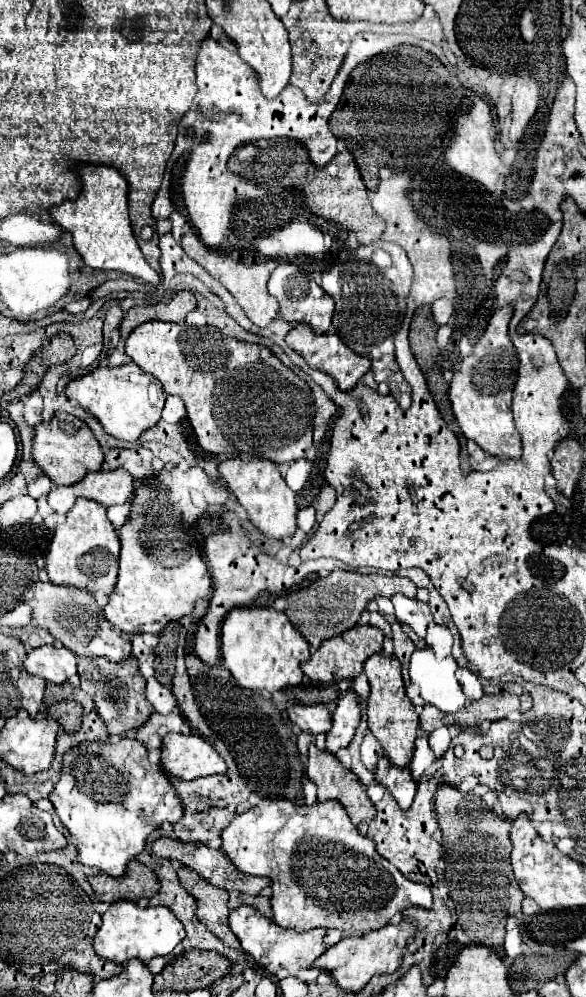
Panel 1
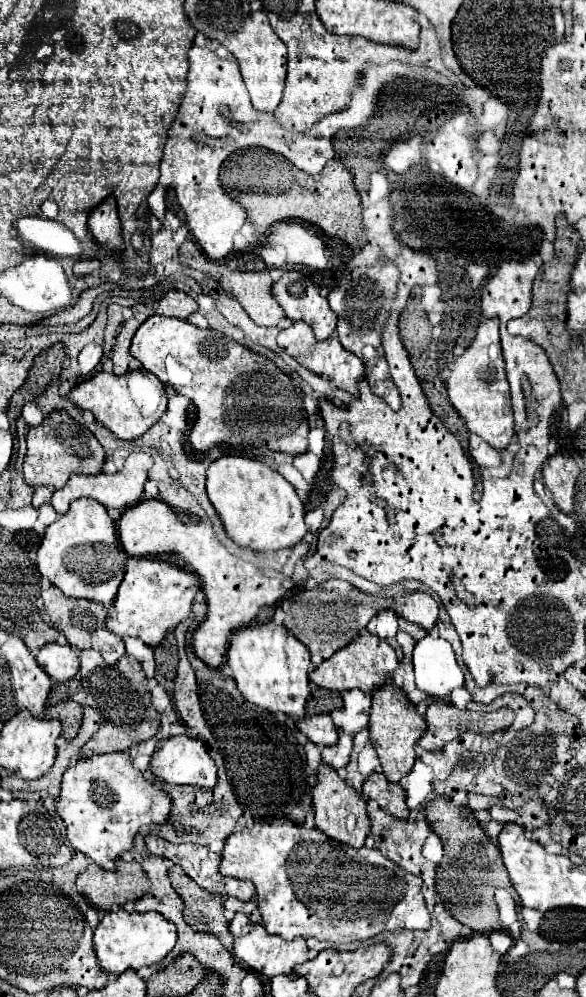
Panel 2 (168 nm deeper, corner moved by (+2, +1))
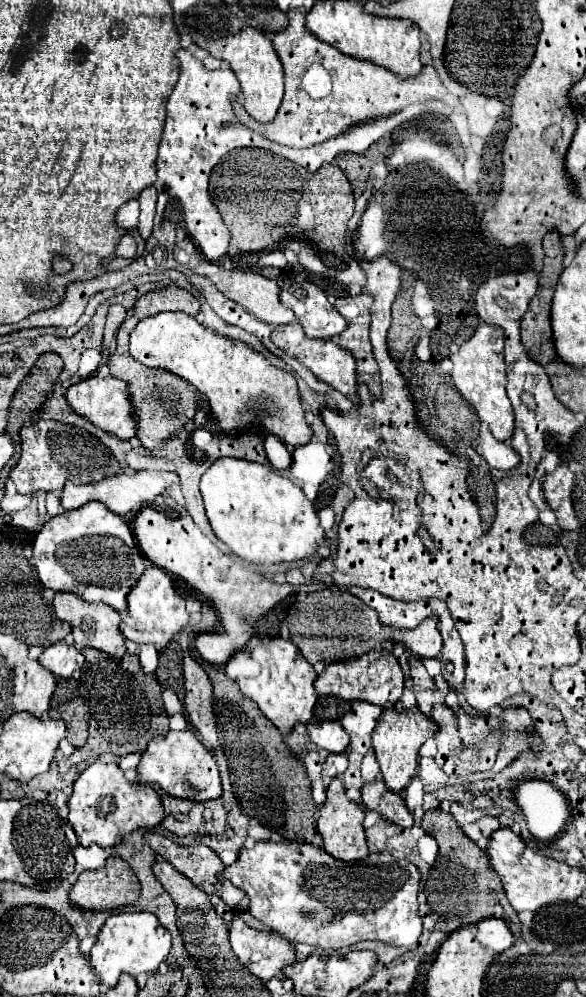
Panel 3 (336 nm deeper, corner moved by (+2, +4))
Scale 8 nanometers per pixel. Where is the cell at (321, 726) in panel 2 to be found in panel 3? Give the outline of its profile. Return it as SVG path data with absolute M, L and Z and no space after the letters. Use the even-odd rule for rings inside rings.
M312 721L306 725L308 737L318 749L326 749L328 753L344 753L350 745L348 733L342 729L340 721Z

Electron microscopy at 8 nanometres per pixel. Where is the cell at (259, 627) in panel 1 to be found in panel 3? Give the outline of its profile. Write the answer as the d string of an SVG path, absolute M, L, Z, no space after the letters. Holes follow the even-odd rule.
M284 637L262 639L254 649L250 649L250 657L256 662L258 674L253 677L236 679L242 695L250 697L258 709L280 729L280 733L288 733L294 723L310 723L312 709L316 705L314 695L314 667L300 655L300 649Z

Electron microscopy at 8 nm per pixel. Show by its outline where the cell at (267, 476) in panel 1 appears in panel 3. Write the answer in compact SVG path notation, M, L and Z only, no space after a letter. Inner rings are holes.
M220 457L202 475L200 493L204 497L206 515L216 537L246 561L274 565L280 561L306 559L318 551L318 541L324 537L324 529L320 527L312 501L308 501L302 489L296 487L288 477L282 477L272 465L260 465L234 457Z

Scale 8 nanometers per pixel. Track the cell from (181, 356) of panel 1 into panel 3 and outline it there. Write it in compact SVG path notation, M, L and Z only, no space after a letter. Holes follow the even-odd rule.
M158 313L142 319L130 333L130 355L192 383L210 403L210 417L224 433L276 435L288 447L306 445L312 439L294 375L274 367L248 345L202 327L186 313Z

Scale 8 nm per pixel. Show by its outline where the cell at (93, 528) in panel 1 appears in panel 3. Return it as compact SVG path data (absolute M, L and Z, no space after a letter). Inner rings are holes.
M100 501L52 517L36 535L32 563L44 587L72 591L90 603L106 603L118 613L128 607L126 595L128 587L132 587L132 567L136 575L144 571L140 549L132 547L130 525Z

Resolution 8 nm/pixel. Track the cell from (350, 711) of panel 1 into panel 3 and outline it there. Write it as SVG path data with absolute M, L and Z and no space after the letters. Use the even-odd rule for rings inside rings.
M330 753L330 755L326 757L324 767L322 767L324 785L328 787L328 783L330 783L336 775L340 775L340 773L346 771L346 767L348 767L348 753Z

